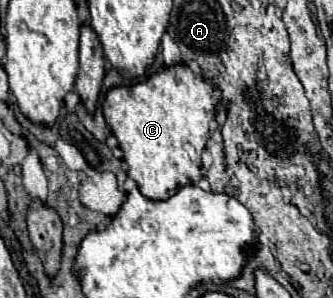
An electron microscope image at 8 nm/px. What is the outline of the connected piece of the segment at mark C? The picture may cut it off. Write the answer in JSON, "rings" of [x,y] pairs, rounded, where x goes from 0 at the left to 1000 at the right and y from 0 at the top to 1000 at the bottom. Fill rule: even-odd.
{"rings":[[[559,218],[492,225],[486,238],[444,258],[438,272],[402,279],[384,299],[342,292],[318,312],[312,399],[360,480],[360,500],[372,513],[366,534],[384,560],[378,574],[384,594],[414,614],[414,634],[432,661],[456,674],[492,674],[492,668],[511,668],[541,628],[583,621],[589,607],[607,601],[601,520],[631,460],[631,406],[643,406],[655,332],[661,332],[661,305],[631,272],[589,258]],[[559,480],[571,480],[571,493],[583,500],[583,520],[571,520],[553,500]]]}

